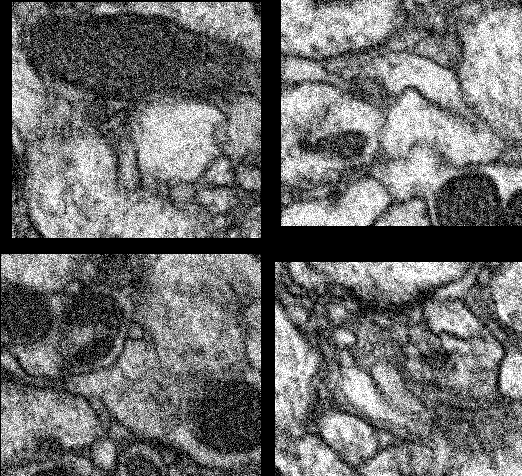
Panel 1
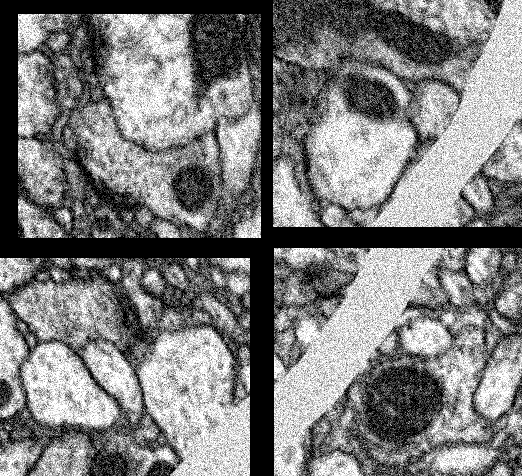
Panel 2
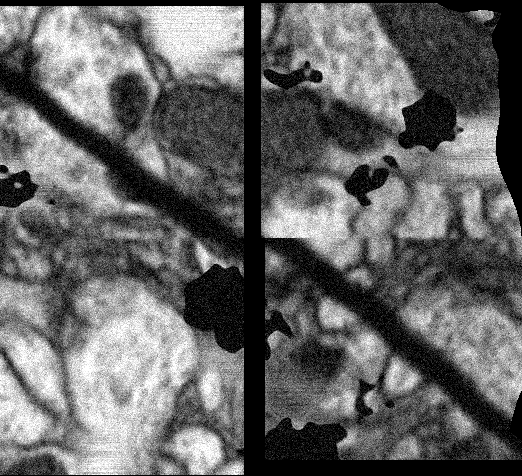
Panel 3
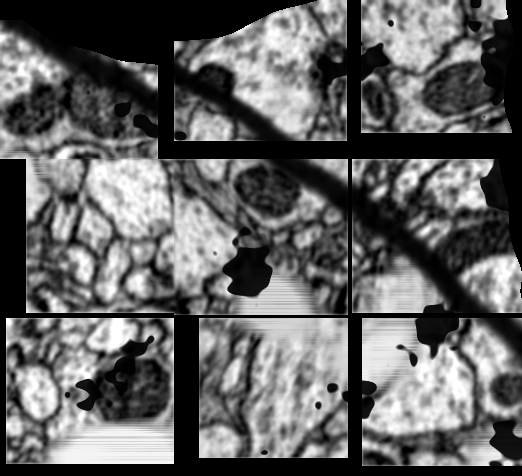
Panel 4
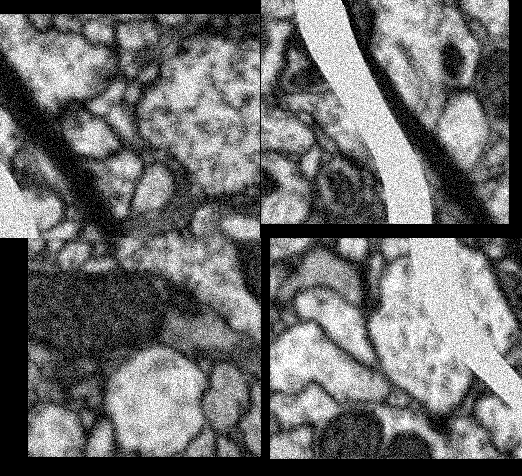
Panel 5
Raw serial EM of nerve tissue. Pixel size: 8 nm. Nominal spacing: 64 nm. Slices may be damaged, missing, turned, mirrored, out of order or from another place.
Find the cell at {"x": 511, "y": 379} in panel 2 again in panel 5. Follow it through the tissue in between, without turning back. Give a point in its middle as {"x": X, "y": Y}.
{"x": 155, "y": 191}

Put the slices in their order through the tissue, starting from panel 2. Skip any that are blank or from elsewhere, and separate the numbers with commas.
2, 4, 3, 5, 1

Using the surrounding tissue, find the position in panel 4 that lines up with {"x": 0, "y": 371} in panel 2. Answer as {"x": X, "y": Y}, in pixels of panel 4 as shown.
{"x": 496, "y": 366}

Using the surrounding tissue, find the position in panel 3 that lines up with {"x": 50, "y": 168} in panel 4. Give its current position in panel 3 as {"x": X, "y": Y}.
{"x": 391, "y": 203}

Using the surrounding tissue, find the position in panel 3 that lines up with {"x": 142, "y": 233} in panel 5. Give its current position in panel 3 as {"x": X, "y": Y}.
{"x": 391, "y": 427}

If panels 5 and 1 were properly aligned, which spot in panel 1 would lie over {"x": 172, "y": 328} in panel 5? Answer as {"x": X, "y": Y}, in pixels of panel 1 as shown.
{"x": 187, "y": 72}

